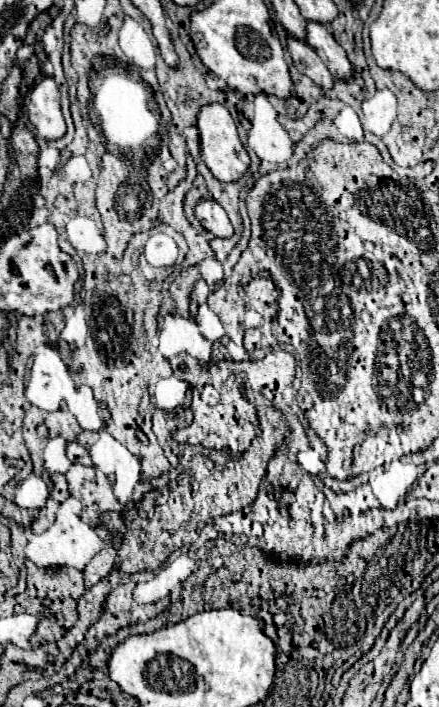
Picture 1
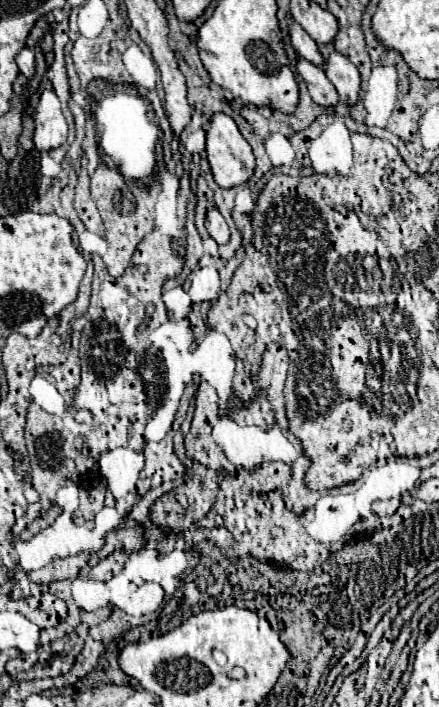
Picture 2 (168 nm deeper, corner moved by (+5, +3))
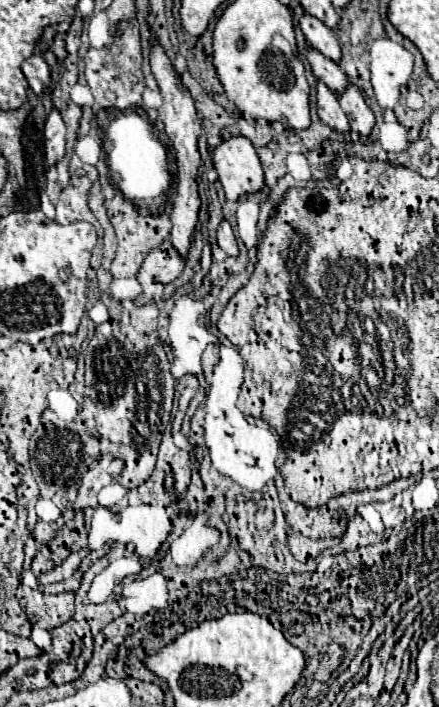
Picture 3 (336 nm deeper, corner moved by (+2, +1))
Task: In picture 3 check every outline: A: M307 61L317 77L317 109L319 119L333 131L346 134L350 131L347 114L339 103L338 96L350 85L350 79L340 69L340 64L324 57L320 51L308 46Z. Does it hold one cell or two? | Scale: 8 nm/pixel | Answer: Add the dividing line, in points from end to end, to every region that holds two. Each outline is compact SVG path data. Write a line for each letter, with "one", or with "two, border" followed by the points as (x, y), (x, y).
A: two, border (318, 81), (320, 80), (332, 92), (338, 95)

